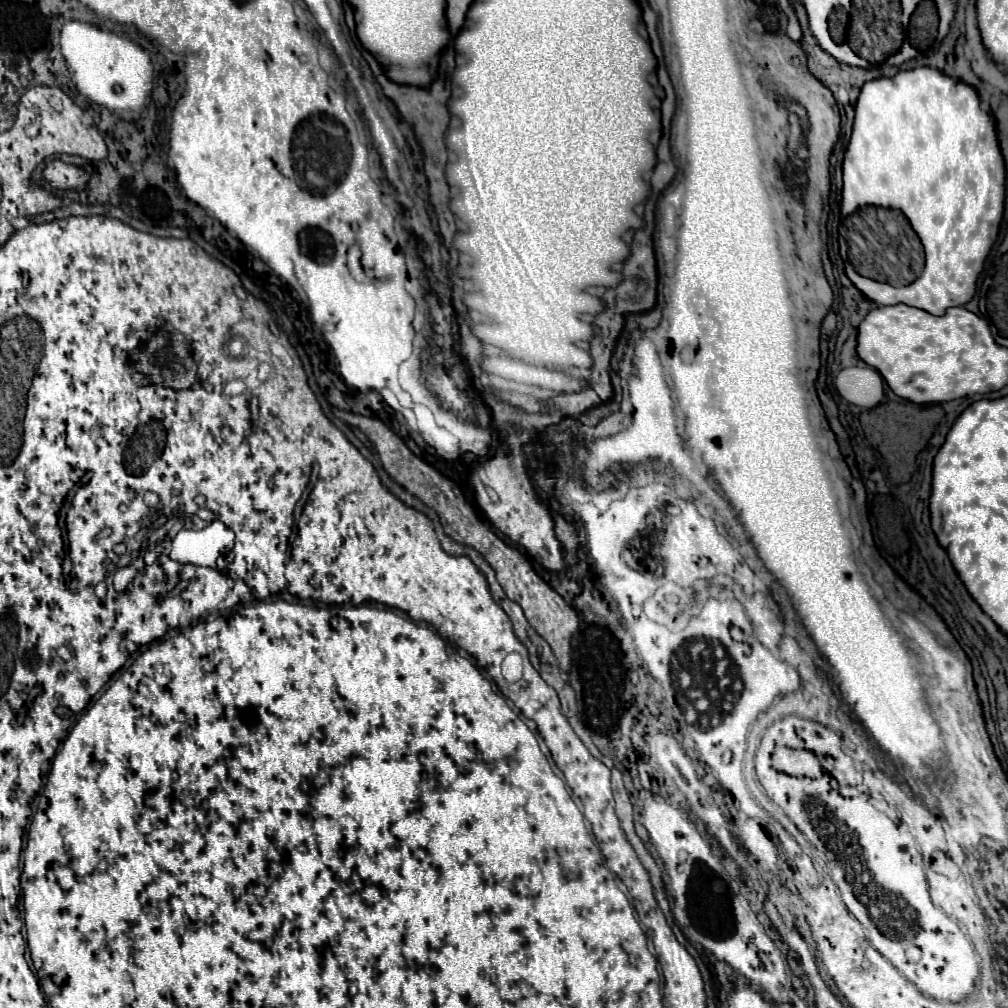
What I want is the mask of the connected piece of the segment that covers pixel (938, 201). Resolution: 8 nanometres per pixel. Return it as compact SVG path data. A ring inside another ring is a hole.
M928 66L866 82L856 102L856 118L842 172L842 218L867 205L900 208L920 236L926 252L922 276L902 288L852 274L852 268L845 267L847 277L862 294L876 304L908 304L934 316L942 316L950 306L966 304L976 292L978 274L996 242L1006 196L1006 172L996 124L992 114L980 106L976 88Z

